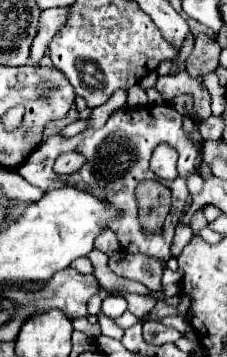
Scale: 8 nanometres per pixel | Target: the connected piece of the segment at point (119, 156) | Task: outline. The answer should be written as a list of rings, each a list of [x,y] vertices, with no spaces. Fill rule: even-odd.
[[[164,103],[164,105],[146,105],[146,107],[136,107],[136,109],[124,107],[124,109],[116,111],[102,129],[86,129],[72,139],[62,139],[60,135],[52,135],[48,141],[38,145],[36,151],[32,151],[28,155],[28,161],[24,161],[24,165],[20,165],[18,173],[28,183],[36,185],[42,193],[60,189],[64,185],[96,191],[92,195],[108,201],[122,213],[122,217],[112,219],[112,225],[110,225],[110,229],[116,233],[116,237],[120,241],[120,249],[128,251],[128,253],[140,253],[140,255],[154,257],[158,261],[164,261],[164,265],[166,265],[166,261],[172,257],[170,245],[172,245],[172,237],[174,237],[174,227],[176,227],[178,217],[184,209],[184,201],[190,195],[188,187],[186,187],[186,175],[194,171],[196,157],[198,157],[198,151],[196,151],[194,143],[182,131],[182,115],[170,103]],[[158,143],[168,143],[170,147],[174,147],[178,151],[178,177],[174,181],[164,181],[150,169],[150,157],[152,157],[152,151],[158,147]],[[66,151],[76,151],[86,157],[84,167],[74,175],[58,175],[52,169],[54,159],[58,159]],[[144,179],[156,179],[172,191],[172,209],[170,209],[172,213],[166,217],[162,235],[144,235],[140,229],[140,223],[138,223],[134,191],[136,191],[138,183]]]

